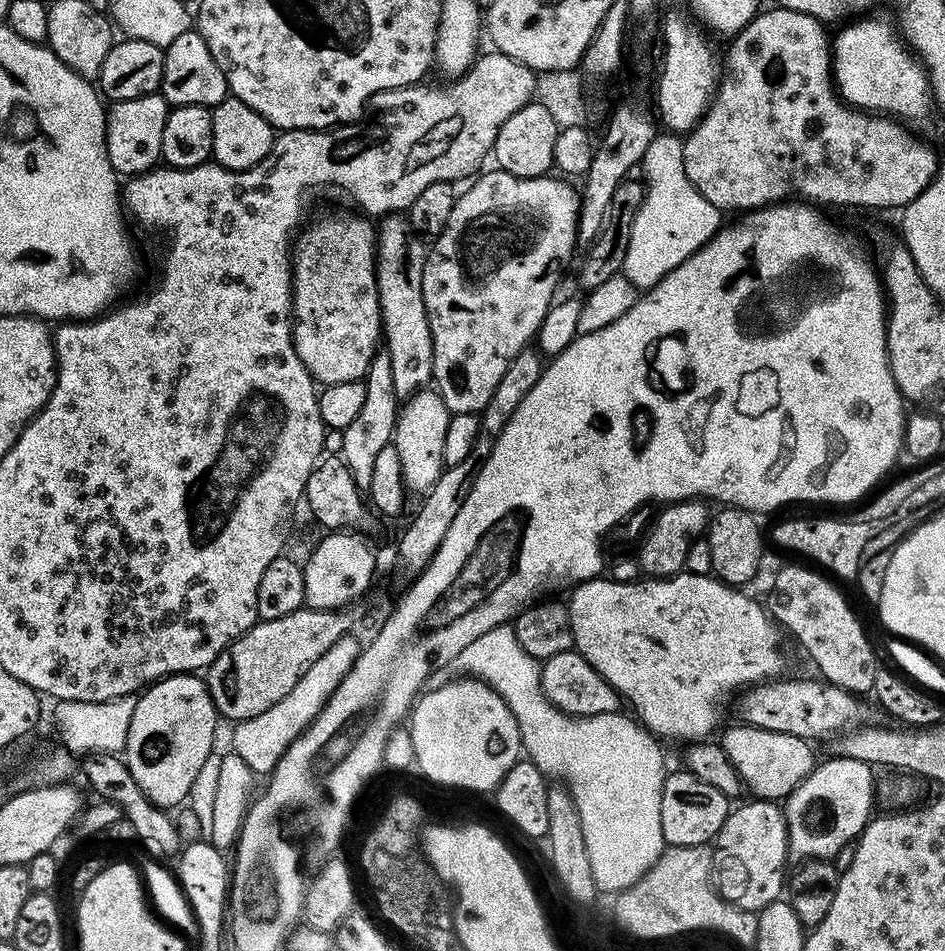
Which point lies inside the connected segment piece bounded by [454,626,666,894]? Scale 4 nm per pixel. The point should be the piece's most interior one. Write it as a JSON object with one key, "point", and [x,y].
{"point":[614,769]}

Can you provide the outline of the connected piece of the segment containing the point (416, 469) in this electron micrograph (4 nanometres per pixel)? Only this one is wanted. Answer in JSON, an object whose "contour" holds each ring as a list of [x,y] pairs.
{"contour":[[[421,390],[403,401],[396,418],[394,447],[400,463],[400,478],[409,493],[426,494],[445,470],[442,449],[446,442],[446,426],[450,413],[439,392]]]}

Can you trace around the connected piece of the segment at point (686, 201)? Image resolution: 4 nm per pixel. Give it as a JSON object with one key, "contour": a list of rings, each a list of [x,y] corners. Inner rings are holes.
{"contour":[[[679,135],[655,136],[650,146],[646,146],[643,168],[644,197],[630,230],[630,242],[626,246],[622,269],[623,276],[637,290],[647,290],[660,284],[666,274],[682,266],[686,258],[713,240],[722,227],[720,209],[706,202],[706,198],[698,194],[694,182],[686,178],[684,142]]]}

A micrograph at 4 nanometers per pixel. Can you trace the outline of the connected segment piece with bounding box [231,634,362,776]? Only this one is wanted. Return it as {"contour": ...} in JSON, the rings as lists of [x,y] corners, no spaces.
{"contour":[[[349,634],[334,642],[334,644],[330,646],[330,649],[326,650],[326,653],[322,654],[322,656],[318,658],[318,661],[312,663],[310,668],[302,674],[297,685],[294,686],[294,689],[290,690],[289,694],[286,694],[285,698],[282,698],[281,702],[275,703],[274,706],[270,707],[270,709],[266,710],[263,714],[258,714],[255,715],[254,718],[239,721],[233,727],[235,729],[232,732],[231,749],[233,753],[238,754],[240,758],[246,762],[255,775],[269,775],[273,769],[276,768],[285,750],[309,727],[313,718],[324,708],[325,703],[329,697],[332,696],[334,690],[337,689],[337,686],[341,684],[341,680],[345,677],[345,674],[351,670],[354,662],[362,651],[361,641],[358,642],[354,637],[355,635]]]}

